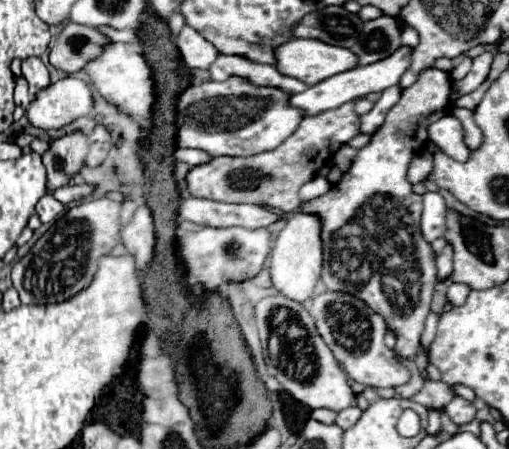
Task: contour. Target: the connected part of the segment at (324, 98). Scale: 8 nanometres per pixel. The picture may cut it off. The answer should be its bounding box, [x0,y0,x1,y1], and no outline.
[290,46,410,116]

